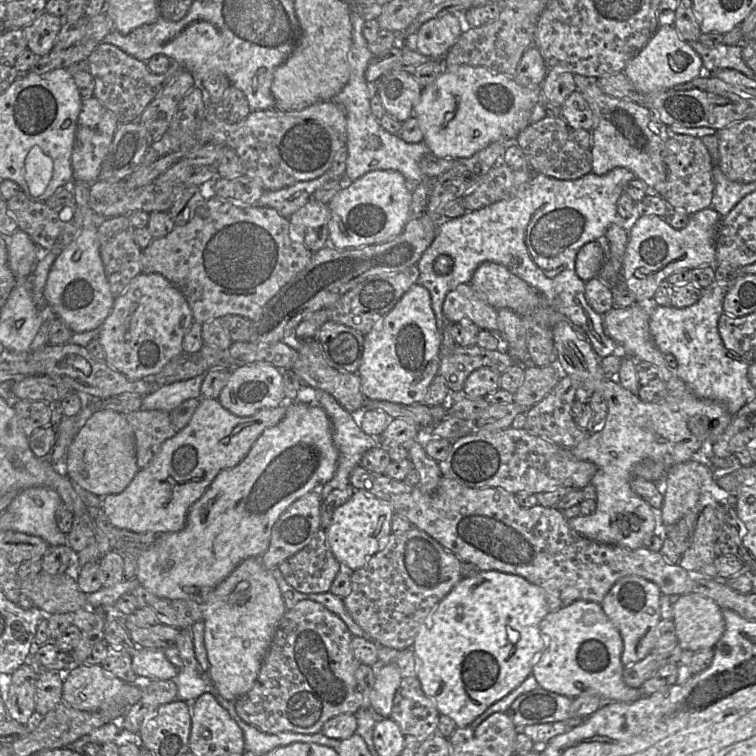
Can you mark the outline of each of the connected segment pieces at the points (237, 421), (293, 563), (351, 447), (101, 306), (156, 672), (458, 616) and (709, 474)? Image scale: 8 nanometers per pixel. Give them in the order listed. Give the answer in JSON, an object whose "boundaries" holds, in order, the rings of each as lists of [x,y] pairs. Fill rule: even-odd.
{"boundaries":[[[[201,398],[186,427],[167,439],[148,466],[139,469],[133,480],[119,494],[102,498],[101,508],[117,528],[135,533],[170,533],[185,527],[189,508],[206,491],[218,473],[238,465],[264,430],[276,426],[285,416],[286,406],[264,408],[252,416],[239,417],[224,408],[218,399]]],[[[320,529],[307,546],[279,565],[286,582],[298,592],[328,592],[342,570],[329,547],[326,530]]],[[[315,389],[315,397],[317,399],[317,405],[321,406],[327,413],[332,427],[332,438],[335,447],[338,450],[338,462],[337,468],[333,478],[325,483],[319,490],[319,494],[323,499],[325,499],[333,490],[344,489],[350,485],[349,477],[351,471],[360,464],[362,455],[378,446],[377,438],[367,435],[359,426],[359,420],[356,418],[357,413],[349,413],[345,410],[340,403],[329,393]]],[[[83,181],[72,182],[72,192],[76,205],[82,215],[83,225],[76,239],[71,242],[61,253],[59,253],[48,274],[44,288],[44,296],[57,316],[60,316],[73,333],[86,332],[100,328],[106,317],[112,311],[114,300],[110,284],[106,277],[99,252],[99,240],[97,237],[98,228],[101,223],[108,219],[99,217],[89,204],[89,186]]],[[[137,648],[132,656],[132,669],[141,681],[170,680],[179,673],[179,669],[167,660],[164,650],[151,648]]],[[[491,570],[480,571],[475,576],[462,578],[451,591],[438,602],[430,615],[425,619],[415,636],[411,648],[416,658],[416,677],[421,683],[423,692],[432,700],[438,712],[450,717],[455,722],[456,727],[466,727],[489,706],[517,688],[531,674],[536,658],[543,651],[544,642],[540,635],[539,625],[548,613],[549,608],[544,591],[521,576]],[[508,627],[517,631],[520,635],[519,640],[514,645],[509,641]]],[[[687,460],[674,464],[668,468],[663,479],[664,501],[661,508],[662,521],[666,526],[672,526],[693,509],[698,503],[702,493],[709,491],[712,494],[712,485],[716,482],[712,468],[696,460]]]]}

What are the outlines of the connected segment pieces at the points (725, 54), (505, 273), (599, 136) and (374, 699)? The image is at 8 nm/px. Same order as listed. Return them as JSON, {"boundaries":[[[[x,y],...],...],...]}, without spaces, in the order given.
{"boundaries":[[[[699,41],[688,43],[700,55],[704,73],[711,74],[720,69],[730,68],[749,78],[755,78],[754,71],[743,60],[742,45],[719,44],[715,47],[706,47]]],[[[483,262],[475,270],[469,284],[494,308],[509,308],[517,315],[531,313],[543,296],[507,267]]],[[[576,76],[577,90],[588,102],[594,115],[590,148],[591,172],[604,175],[615,168],[626,168],[636,179],[641,180],[649,191],[653,191],[656,184],[666,179],[662,152],[670,136],[668,126],[656,113],[635,104],[633,100],[606,95],[597,86],[596,79],[598,78]]],[[[395,663],[370,666],[373,668],[374,684],[370,692],[370,709],[378,718],[388,718],[392,712],[393,699],[401,682]]]]}

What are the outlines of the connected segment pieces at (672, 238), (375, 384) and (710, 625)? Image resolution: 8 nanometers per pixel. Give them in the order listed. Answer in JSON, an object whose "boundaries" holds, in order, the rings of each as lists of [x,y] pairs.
{"boundaries":[[[[712,207],[690,215],[683,229],[670,226],[663,217],[648,215],[636,218],[629,225],[628,243],[622,259],[622,280],[637,301],[651,299],[659,284],[681,269],[714,266],[716,235],[722,217]]],[[[416,283],[364,337],[364,351],[357,373],[365,399],[422,404],[431,382],[438,375],[441,343],[442,332],[436,325],[430,293]]],[[[680,595],[673,603],[673,622],[677,641],[688,653],[714,648],[725,630],[725,620],[718,604],[703,595]]]]}

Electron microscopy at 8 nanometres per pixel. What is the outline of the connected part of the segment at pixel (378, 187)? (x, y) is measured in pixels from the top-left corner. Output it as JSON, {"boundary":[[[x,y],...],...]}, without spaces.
{"boundary":[[[394,170],[371,171],[343,188],[327,204],[330,213],[329,248],[355,249],[386,242],[399,235],[410,217],[412,188]]]}

